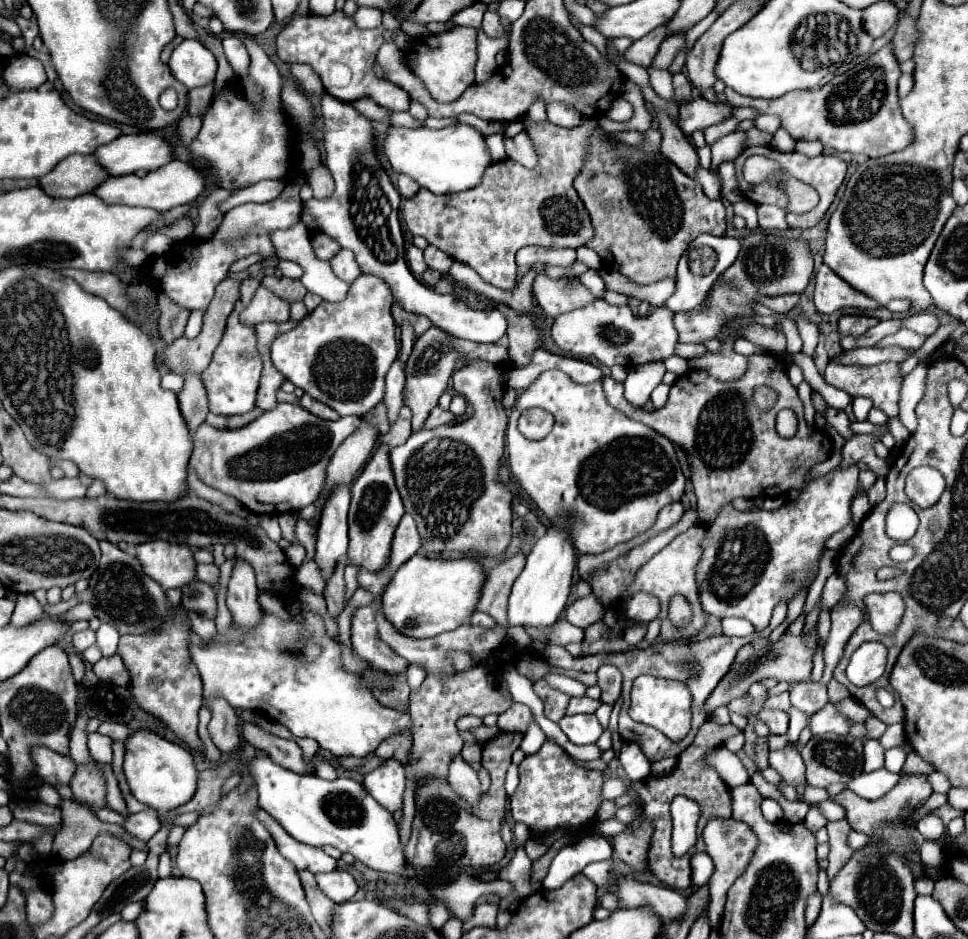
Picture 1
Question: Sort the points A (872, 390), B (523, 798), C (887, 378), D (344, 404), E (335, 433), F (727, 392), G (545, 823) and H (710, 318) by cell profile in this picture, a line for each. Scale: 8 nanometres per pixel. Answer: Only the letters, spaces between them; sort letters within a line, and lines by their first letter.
A C
B G
D
E
F
H

